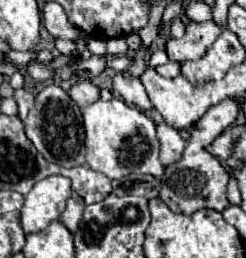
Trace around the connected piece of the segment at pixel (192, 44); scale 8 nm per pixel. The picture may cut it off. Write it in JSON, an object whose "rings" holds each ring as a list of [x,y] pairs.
{"rings":[[[190,22],[186,26],[186,34],[182,38],[168,40],[166,52],[168,52],[170,60],[180,62],[180,64],[186,60],[202,58],[208,52],[208,46],[212,46],[212,42],[216,42],[220,32],[222,32],[222,28],[216,26],[214,22],[202,22],[202,24]]]}

